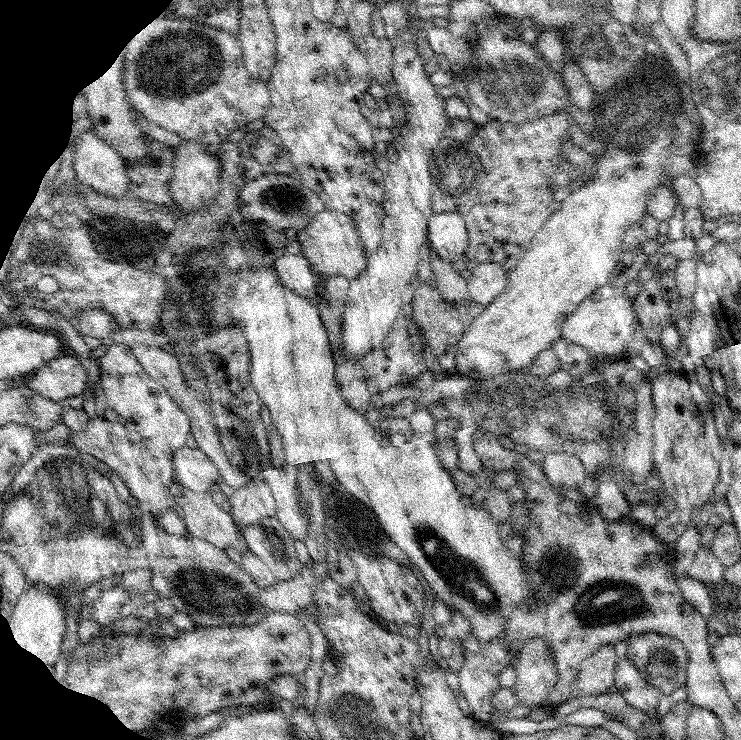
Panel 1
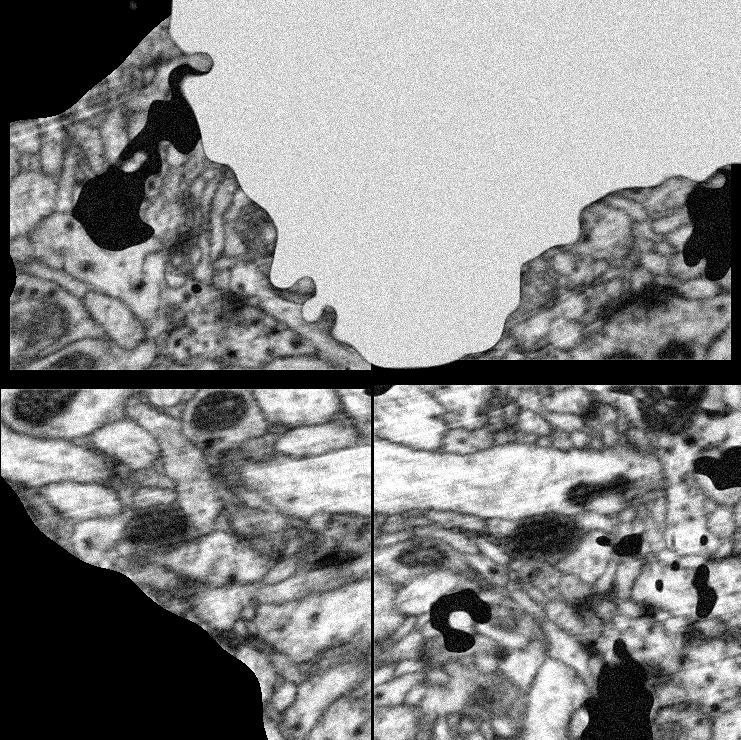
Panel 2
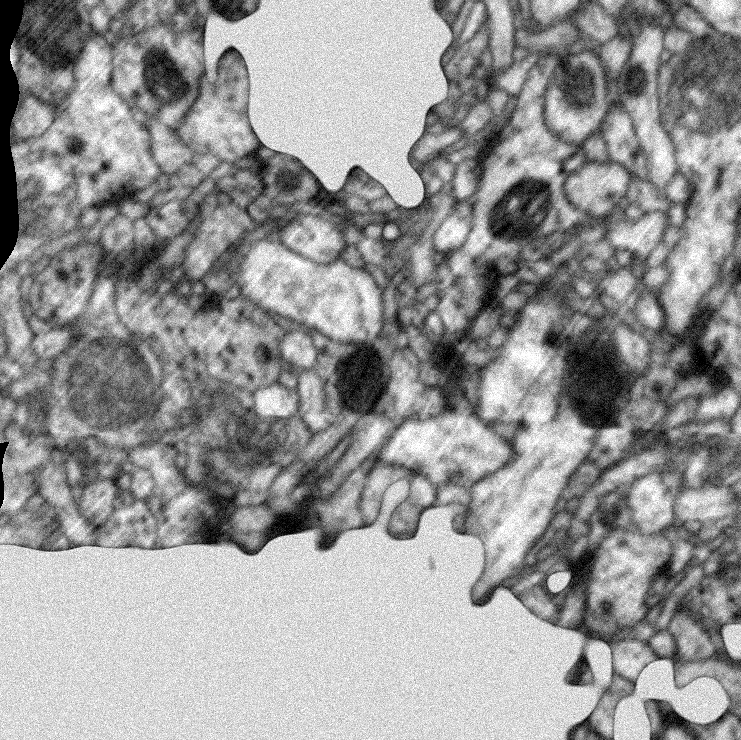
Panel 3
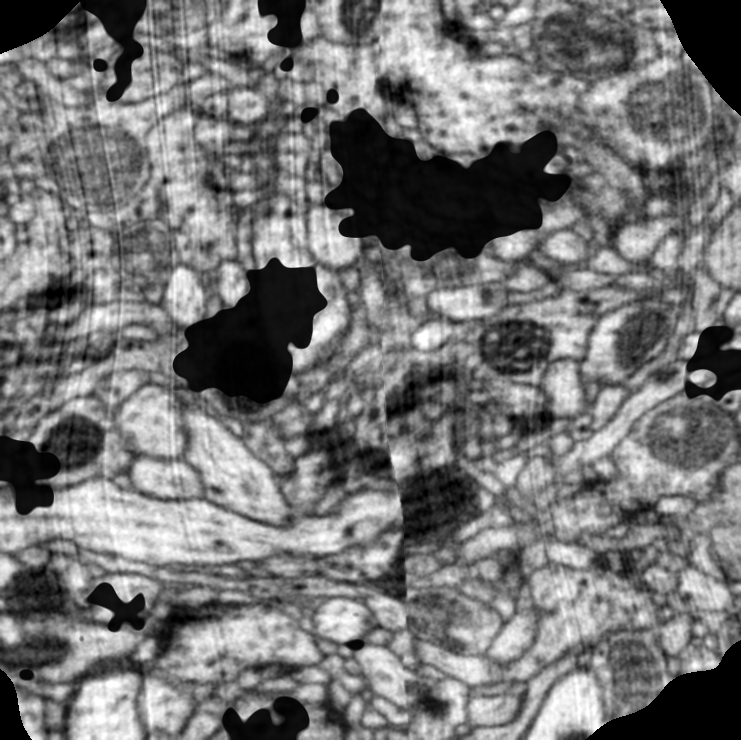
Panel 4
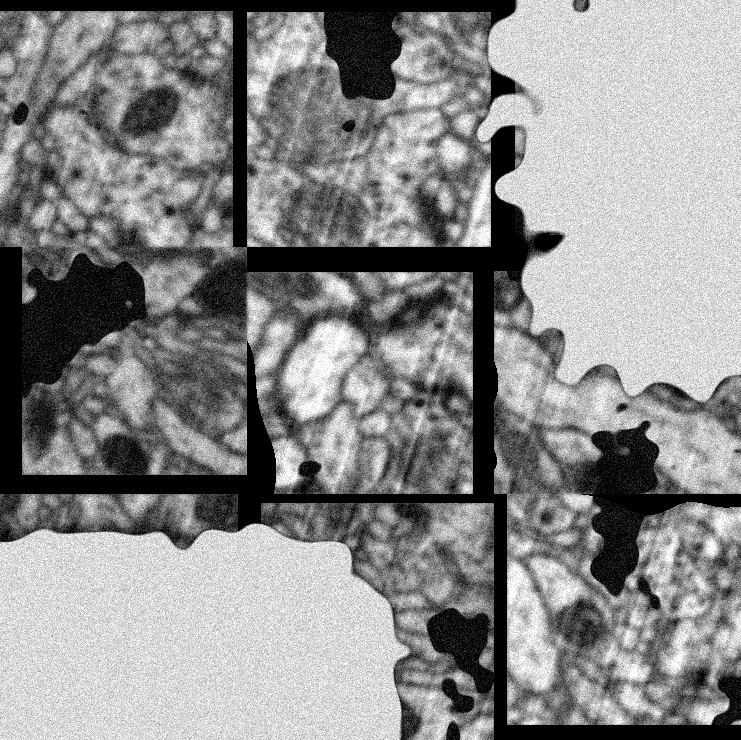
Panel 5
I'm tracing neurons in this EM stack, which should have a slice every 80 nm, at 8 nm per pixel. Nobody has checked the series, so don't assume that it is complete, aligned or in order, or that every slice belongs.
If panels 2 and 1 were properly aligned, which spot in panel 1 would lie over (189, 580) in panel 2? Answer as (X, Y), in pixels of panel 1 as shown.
(94, 287)

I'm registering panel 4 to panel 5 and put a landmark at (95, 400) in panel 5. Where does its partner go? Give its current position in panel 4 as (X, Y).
(374, 712)

